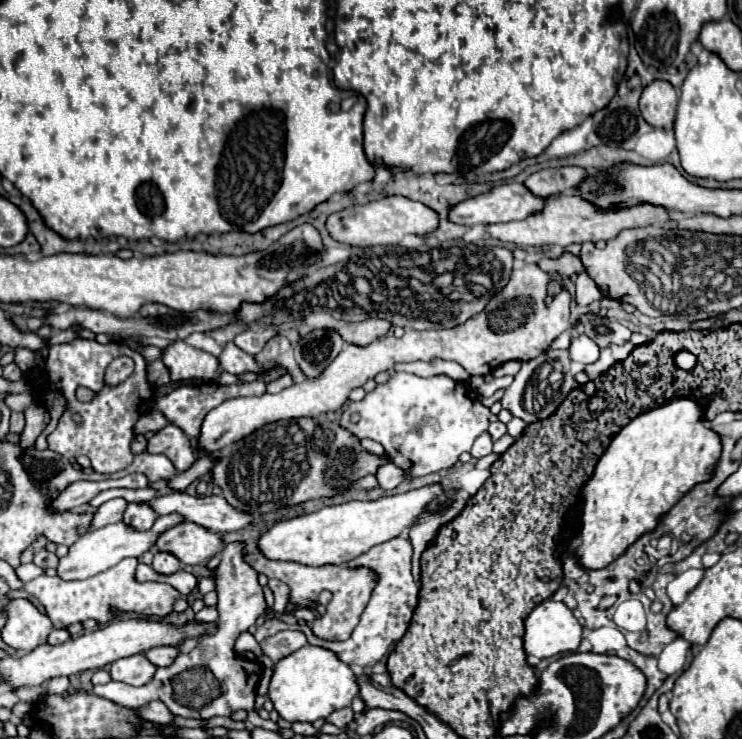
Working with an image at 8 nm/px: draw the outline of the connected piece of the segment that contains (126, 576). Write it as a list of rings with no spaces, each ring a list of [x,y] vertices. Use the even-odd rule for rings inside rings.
[[[123,558],[119,564],[115,564],[111,570],[105,570],[97,576],[91,576],[87,580],[61,580],[59,576],[39,576],[31,582],[23,584],[23,590],[31,596],[35,596],[43,608],[47,610],[47,616],[55,626],[71,626],[77,622],[83,622],[87,618],[95,618],[97,622],[109,622],[115,616],[109,612],[109,606],[115,606],[123,612],[135,612],[143,616],[157,616],[163,618],[173,610],[173,602],[181,598],[181,594],[169,586],[159,582],[137,582],[135,580],[135,568],[137,558]]]

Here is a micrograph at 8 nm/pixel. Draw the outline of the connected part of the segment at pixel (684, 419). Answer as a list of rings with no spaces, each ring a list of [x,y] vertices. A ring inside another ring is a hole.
[[[691,398],[669,400],[667,404],[661,404],[659,408],[653,408],[653,410],[649,410],[649,412],[643,412],[643,414],[635,416],[627,426],[621,428],[621,432],[611,440],[611,444],[607,446],[607,450],[605,450],[603,456],[599,458],[591,480],[589,480],[589,482],[585,484],[585,488],[583,488],[583,504],[581,504],[581,510],[569,514],[569,520],[571,520],[571,522],[579,522],[579,540],[581,540],[581,544],[577,546],[575,554],[577,554],[579,562],[581,562],[581,566],[587,568],[587,570],[597,570],[597,568],[605,568],[607,564],[611,564],[611,562],[613,562],[617,556],[621,556],[641,534],[653,530],[653,528],[657,526],[657,520],[659,520],[673,504],[677,504],[677,500],[679,500],[687,490],[691,490],[697,482],[707,480],[707,478],[711,476],[713,466],[717,464],[719,456],[721,456],[721,440],[719,440],[719,434],[709,428],[709,424],[707,424],[707,420],[705,420],[703,406],[701,406],[697,400],[691,400]]]

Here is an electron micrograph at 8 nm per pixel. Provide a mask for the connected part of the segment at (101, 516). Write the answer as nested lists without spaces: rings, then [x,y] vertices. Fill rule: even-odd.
[[[113,498],[113,500],[105,502],[95,512],[95,518],[93,518],[91,526],[93,528],[101,528],[101,526],[107,526],[107,524],[119,522],[121,520],[121,514],[125,512],[125,508],[127,508],[127,500],[123,500],[123,498]]]

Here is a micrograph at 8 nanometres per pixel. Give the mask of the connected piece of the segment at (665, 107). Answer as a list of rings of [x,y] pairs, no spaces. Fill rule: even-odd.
[[[653,80],[643,88],[639,108],[651,126],[673,128],[677,100],[677,88],[673,88],[673,84],[667,80]]]

